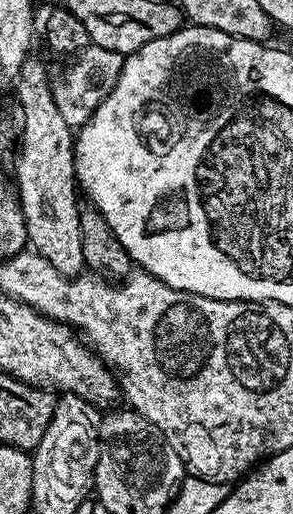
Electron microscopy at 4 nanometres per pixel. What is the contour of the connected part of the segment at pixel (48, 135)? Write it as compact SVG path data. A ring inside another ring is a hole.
M27 58L22 63L16 81L17 88L22 128L20 124L20 143L16 148L16 191L18 201L22 203L26 239L29 247L52 262L60 274L76 276L84 268L84 246L80 246L80 196L76 191L74 174L75 137L68 122L64 122L60 110L56 110L54 90L51 81L46 81L46 68L40 61Z

